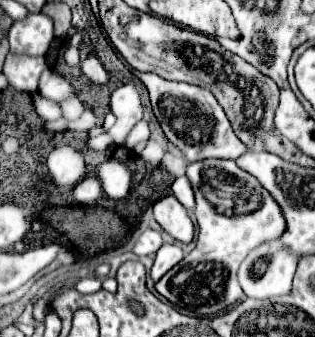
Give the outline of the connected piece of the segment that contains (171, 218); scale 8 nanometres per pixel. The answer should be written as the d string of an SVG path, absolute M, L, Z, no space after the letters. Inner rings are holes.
M162 197L160 201L156 201L156 205L152 207L156 221L162 225L162 229L166 233L170 233L174 239L182 241L182 243L190 243L194 239L196 233L196 225L188 213L188 209L174 197Z

